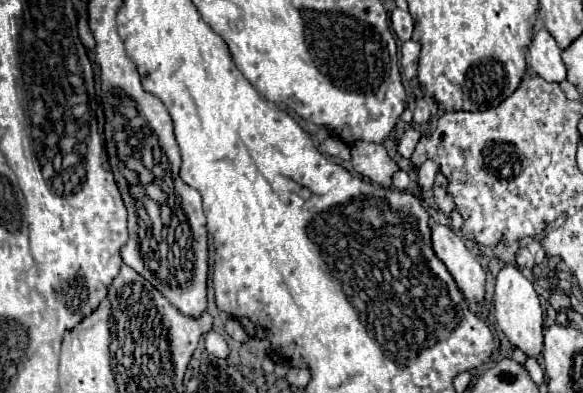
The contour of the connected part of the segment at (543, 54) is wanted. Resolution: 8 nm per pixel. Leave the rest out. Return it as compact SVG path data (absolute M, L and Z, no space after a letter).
M541 28L528 49L527 62L535 74L545 78L547 82L563 82L565 80L565 64L561 60L561 50L551 38L551 34Z

